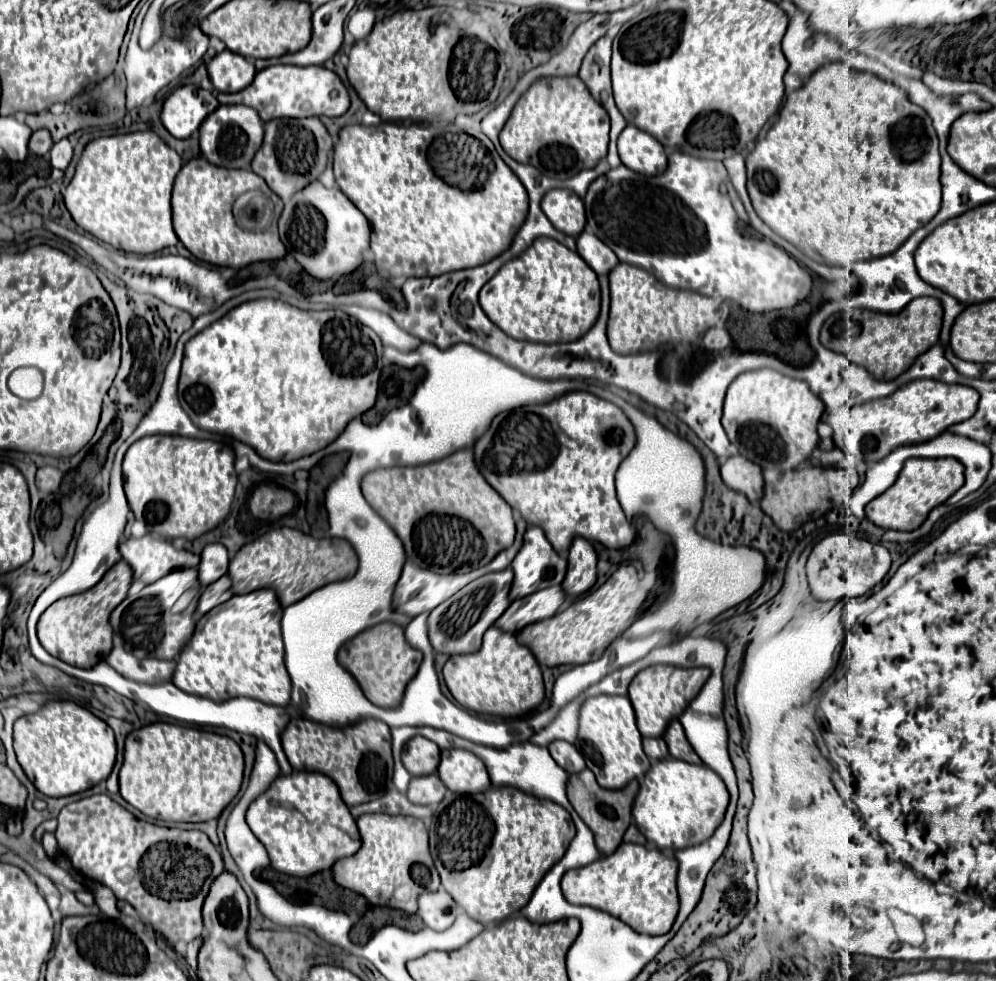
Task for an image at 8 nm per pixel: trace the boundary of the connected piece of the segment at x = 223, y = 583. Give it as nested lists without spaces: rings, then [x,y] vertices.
[[[222,576],[216,582],[212,582],[210,586],[206,586],[202,596],[200,596],[200,602],[198,602],[194,618],[200,620],[206,612],[210,612],[212,608],[216,608],[216,606],[224,604],[226,600],[230,600],[232,598],[232,588],[230,586],[232,586],[232,582],[230,582],[228,576]]]

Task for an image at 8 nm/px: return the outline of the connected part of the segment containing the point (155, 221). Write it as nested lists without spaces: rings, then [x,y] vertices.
[[[132,132],[92,140],[76,166],[76,174],[64,190],[64,202],[72,220],[98,240],[112,244],[118,250],[134,254],[154,254],[176,246],[178,236],[172,228],[172,182],[182,168],[182,158],[166,146],[154,132]]]

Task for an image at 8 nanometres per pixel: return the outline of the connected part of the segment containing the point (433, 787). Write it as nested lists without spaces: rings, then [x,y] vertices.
[[[438,774],[412,778],[406,792],[412,804],[424,804],[424,806],[436,806],[444,798],[444,794],[446,794],[446,788],[442,786],[442,780],[438,778]]]

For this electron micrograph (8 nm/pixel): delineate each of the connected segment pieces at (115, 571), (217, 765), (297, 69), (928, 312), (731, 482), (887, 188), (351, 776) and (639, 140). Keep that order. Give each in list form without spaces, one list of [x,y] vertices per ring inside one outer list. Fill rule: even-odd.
[[[120,560],[104,574],[102,582],[92,586],[90,590],[60,598],[52,606],[48,606],[48,610],[38,620],[38,638],[46,652],[78,668],[92,668],[100,660],[104,660],[104,656],[112,650],[112,626],[108,622],[110,612],[126,598],[130,582],[132,570],[124,560]]]
[[[156,722],[132,730],[126,738],[124,764],[120,768],[120,796],[148,818],[158,818],[164,822],[206,822],[218,818],[240,792],[242,772],[242,750],[232,738],[198,728]]]
[[[276,64],[260,70],[254,82],[236,94],[218,94],[220,104],[244,104],[268,122],[272,118],[306,118],[306,116],[342,116],[348,106],[348,90],[342,80],[324,66],[286,66]],[[338,88],[338,94],[336,94]]]
[[[916,298],[898,314],[882,314],[874,310],[838,312],[824,322],[820,342],[866,368],[874,378],[894,380],[906,372],[922,352],[938,342],[940,328],[942,304],[936,298]]]
[[[740,454],[732,456],[720,466],[720,472],[724,484],[740,494],[746,494],[750,502],[758,502],[762,498],[764,494],[762,470],[754,462],[748,462],[748,458]]]
[[[832,62],[816,70],[808,78],[808,82],[800,88],[788,94],[778,122],[768,130],[764,140],[756,142],[756,148],[746,158],[748,168],[748,194],[752,200],[752,206],[756,214],[782,238],[786,238],[790,244],[794,244],[800,252],[804,252],[808,258],[816,262],[824,262],[828,266],[844,266],[852,268],[858,260],[868,258],[880,258],[888,256],[902,246],[904,240],[908,240],[918,228],[928,224],[940,210],[942,200],[942,186],[940,186],[940,154],[938,154],[938,136],[934,132],[930,116],[916,104],[908,100],[904,90],[900,90],[896,84],[890,84],[882,78],[868,72],[858,72],[848,68],[844,62]]]
[[[292,718],[282,734],[282,748],[294,770],[320,772],[336,782],[346,806],[364,804],[380,798],[392,778],[390,728],[380,720],[360,720],[342,728],[312,722],[308,718]]]
[[[632,124],[618,136],[618,154],[622,164],[638,174],[662,174],[666,170],[666,152],[660,142]]]

